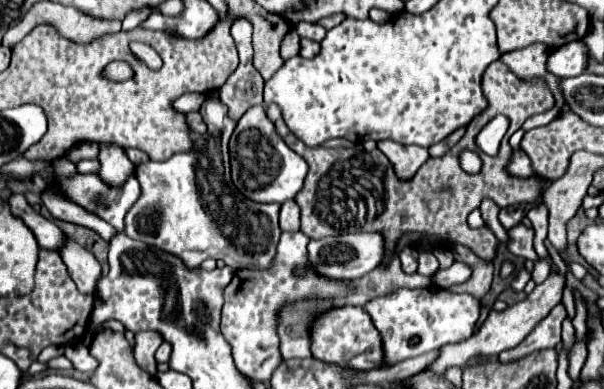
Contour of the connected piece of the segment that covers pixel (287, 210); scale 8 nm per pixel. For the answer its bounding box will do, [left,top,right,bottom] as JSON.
[279,201,299,231]

